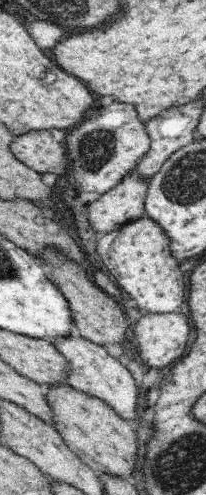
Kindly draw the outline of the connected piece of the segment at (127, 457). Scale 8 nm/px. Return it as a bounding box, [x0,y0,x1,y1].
[45,384,137,476]

